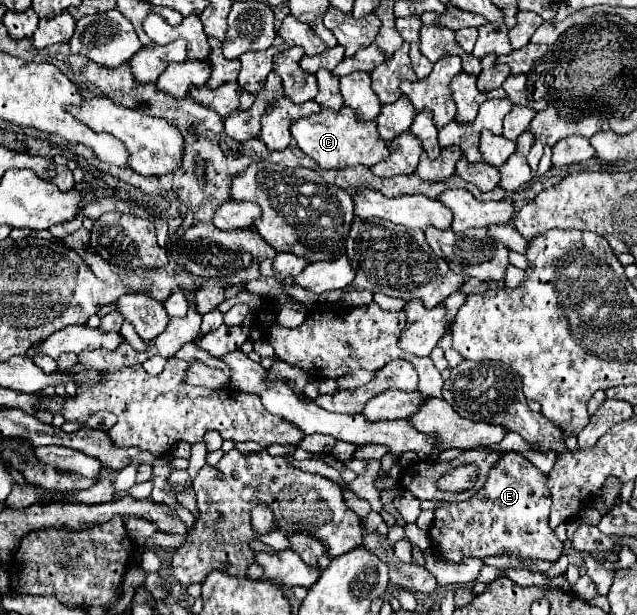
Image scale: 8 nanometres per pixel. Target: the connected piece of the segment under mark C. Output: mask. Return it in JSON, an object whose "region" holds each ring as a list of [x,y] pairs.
{"region":[[[341,108],[339,112],[335,110],[321,110],[319,114],[315,116],[309,116],[309,118],[301,118],[297,122],[291,124],[291,136],[293,140],[297,142],[297,146],[319,166],[319,168],[345,168],[345,166],[357,166],[357,164],[363,164],[363,166],[373,166],[373,164],[379,164],[383,160],[387,160],[389,156],[389,150],[387,150],[387,144],[379,138],[377,134],[377,124],[375,122],[361,122],[355,118],[355,114],[351,112],[351,108]]]}

